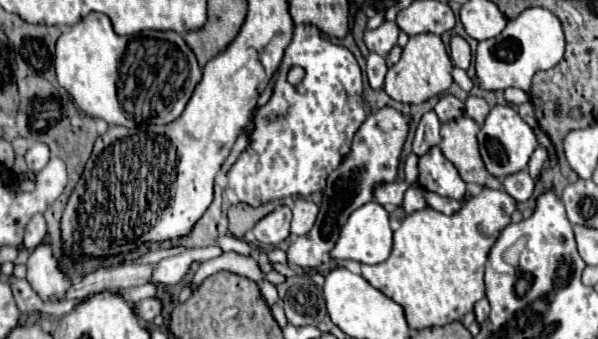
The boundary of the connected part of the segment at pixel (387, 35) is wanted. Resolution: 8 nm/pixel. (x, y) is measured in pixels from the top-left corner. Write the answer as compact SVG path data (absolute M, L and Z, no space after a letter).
M384 21L378 29L364 31L364 43L366 43L368 51L386 57L390 53L390 49L396 45L398 33L400 33L400 29L396 23Z

